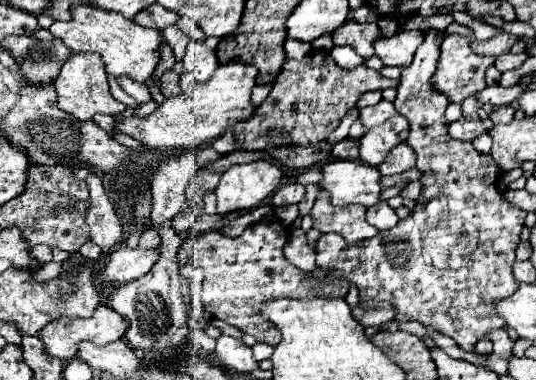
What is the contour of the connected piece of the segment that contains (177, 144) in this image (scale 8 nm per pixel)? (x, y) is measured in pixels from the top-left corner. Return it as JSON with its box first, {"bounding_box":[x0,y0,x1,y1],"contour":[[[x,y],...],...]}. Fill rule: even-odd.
{"bounding_box":[114,62,256,150],"contour":[[[230,62],[226,66],[218,66],[214,76],[208,82],[196,82],[192,74],[182,72],[180,76],[180,96],[174,98],[166,98],[150,116],[146,118],[138,118],[138,116],[130,116],[130,118],[122,118],[118,122],[114,122],[114,132],[122,132],[122,134],[130,134],[132,138],[140,140],[144,146],[148,148],[172,148],[172,150],[196,150],[202,148],[206,144],[210,144],[214,138],[222,136],[230,126],[234,126],[240,120],[246,120],[248,116],[252,116],[254,106],[250,104],[250,94],[252,88],[256,84],[256,68],[254,66],[246,66],[240,62]]]}

